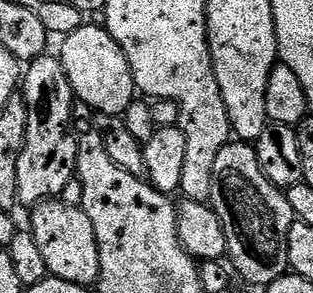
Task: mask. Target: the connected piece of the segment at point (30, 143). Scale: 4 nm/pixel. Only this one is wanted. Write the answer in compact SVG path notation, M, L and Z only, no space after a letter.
M50 57L35 58L25 67L20 82L20 96L28 108L28 124L18 161L18 201L27 202L30 208L61 196L64 184L75 181L78 169L78 138L70 135L66 127L76 107L74 89L64 72L61 57Z

